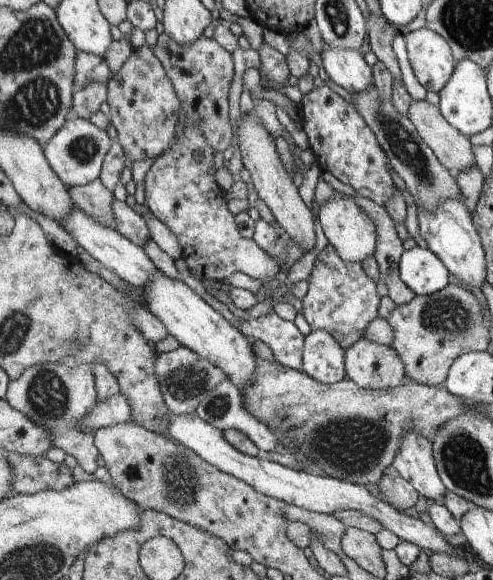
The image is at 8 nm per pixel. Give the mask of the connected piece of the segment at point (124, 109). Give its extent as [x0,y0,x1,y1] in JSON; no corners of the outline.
[107,44,180,162]

